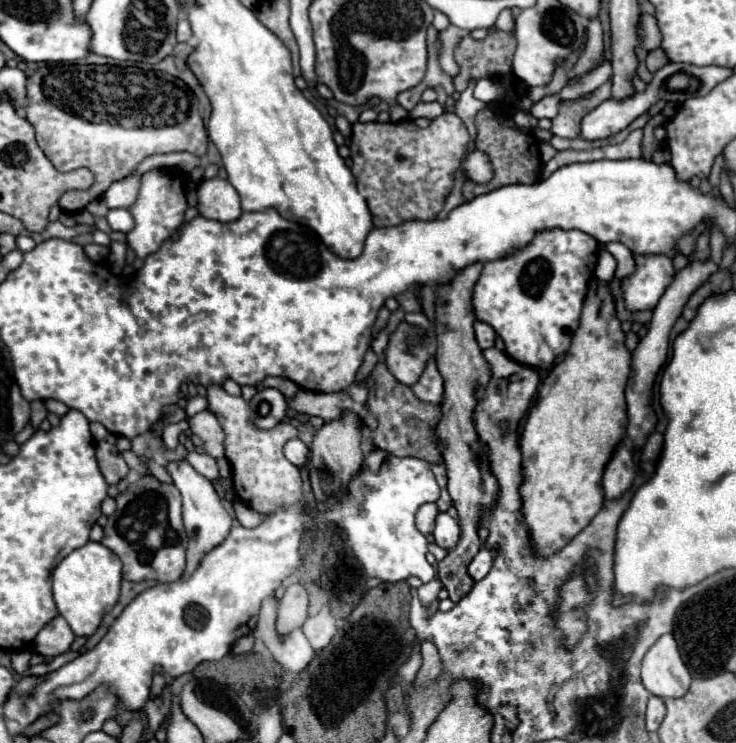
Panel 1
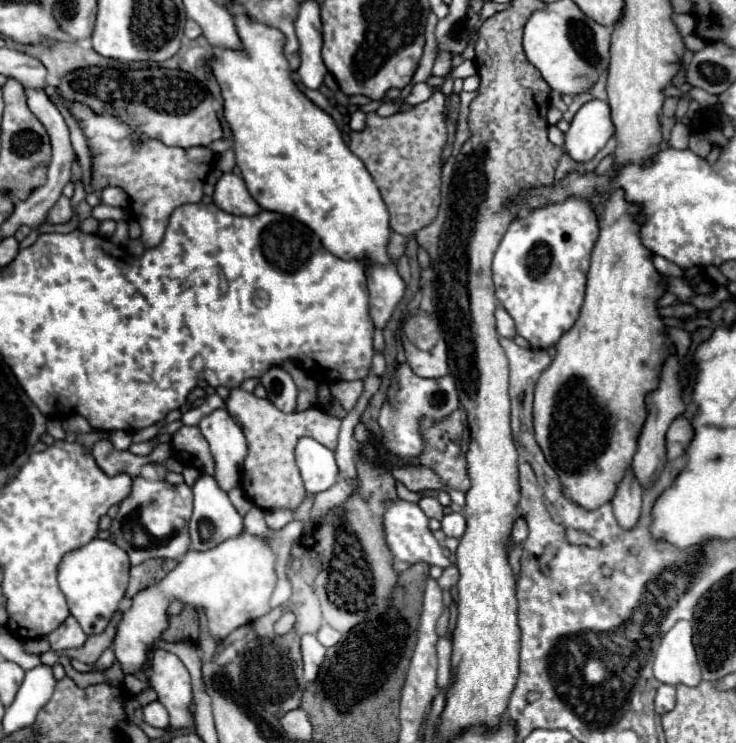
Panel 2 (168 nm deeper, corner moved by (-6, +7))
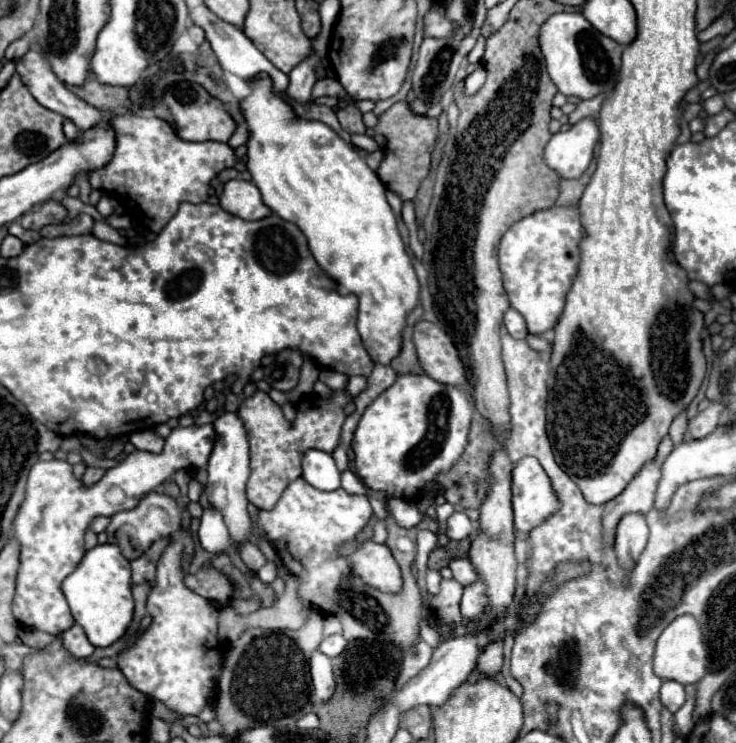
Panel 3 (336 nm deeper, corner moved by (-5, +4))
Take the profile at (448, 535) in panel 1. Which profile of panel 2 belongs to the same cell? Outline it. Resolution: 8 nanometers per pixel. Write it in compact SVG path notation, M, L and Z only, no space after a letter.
M446 513L442 523L442 531L446 537L462 537L464 529L466 529L466 519L462 513Z

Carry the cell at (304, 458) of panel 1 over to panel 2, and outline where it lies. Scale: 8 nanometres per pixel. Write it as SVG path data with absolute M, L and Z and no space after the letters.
M312 437L298 439L296 461L308 495L326 491L338 481L338 465L334 453Z

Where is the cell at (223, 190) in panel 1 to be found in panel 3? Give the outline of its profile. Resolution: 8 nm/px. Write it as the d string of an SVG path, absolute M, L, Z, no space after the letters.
M229 180L223 188L219 204L223 210L243 220L261 220L271 214L271 208L267 208L261 200L259 188L245 180Z

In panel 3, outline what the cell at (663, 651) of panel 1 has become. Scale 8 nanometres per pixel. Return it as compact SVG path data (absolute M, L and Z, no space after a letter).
M677 616L659 636L655 648L655 674L663 680L675 680L681 684L697 684L705 676L707 650L703 644L701 626L695 616Z

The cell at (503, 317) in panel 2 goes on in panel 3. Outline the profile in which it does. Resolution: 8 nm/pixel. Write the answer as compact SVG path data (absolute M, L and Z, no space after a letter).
M512 308L508 309L503 318L503 324L507 326L509 334L513 338L525 338L529 334L525 318Z

